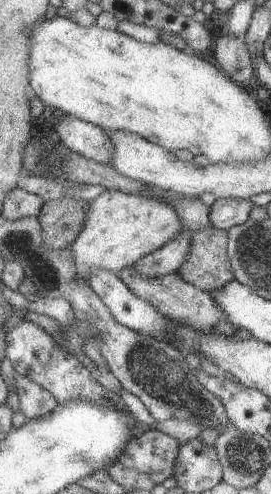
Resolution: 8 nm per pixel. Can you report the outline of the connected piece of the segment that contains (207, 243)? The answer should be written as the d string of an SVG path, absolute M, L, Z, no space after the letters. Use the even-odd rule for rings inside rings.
M215 226L192 232L191 251L177 275L210 294L235 280L228 255L228 232Z

